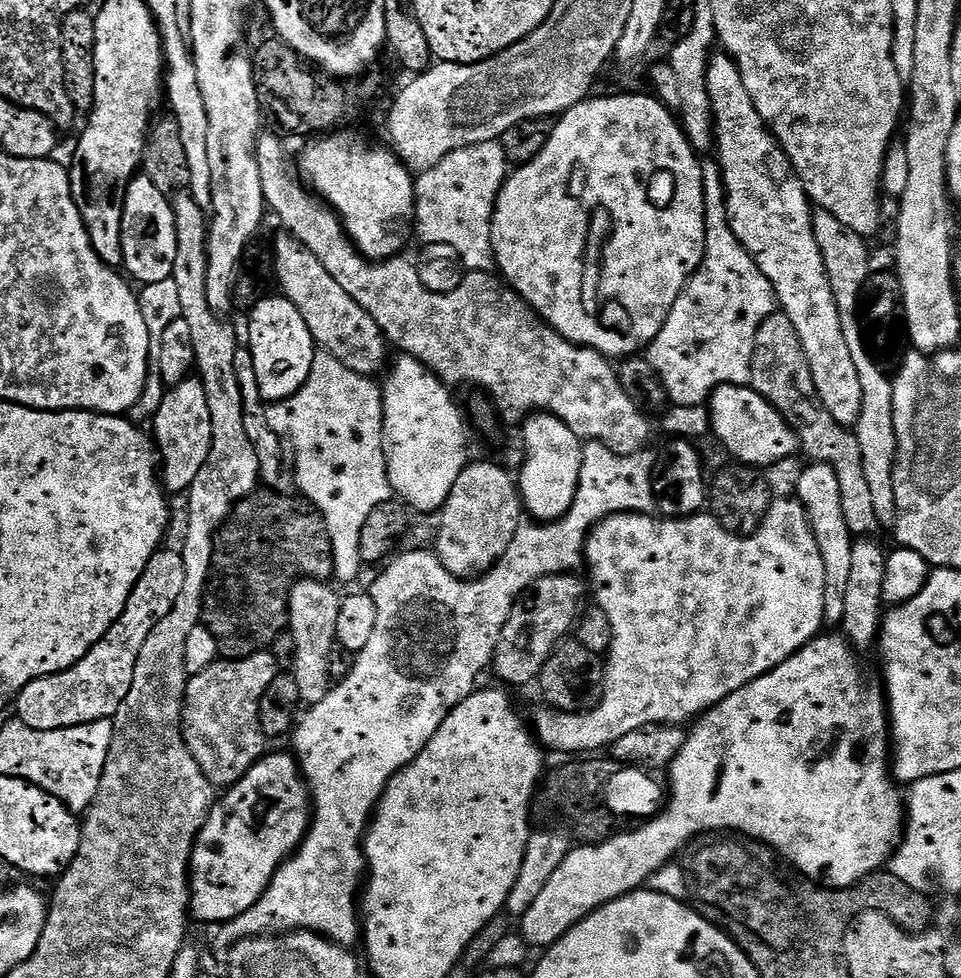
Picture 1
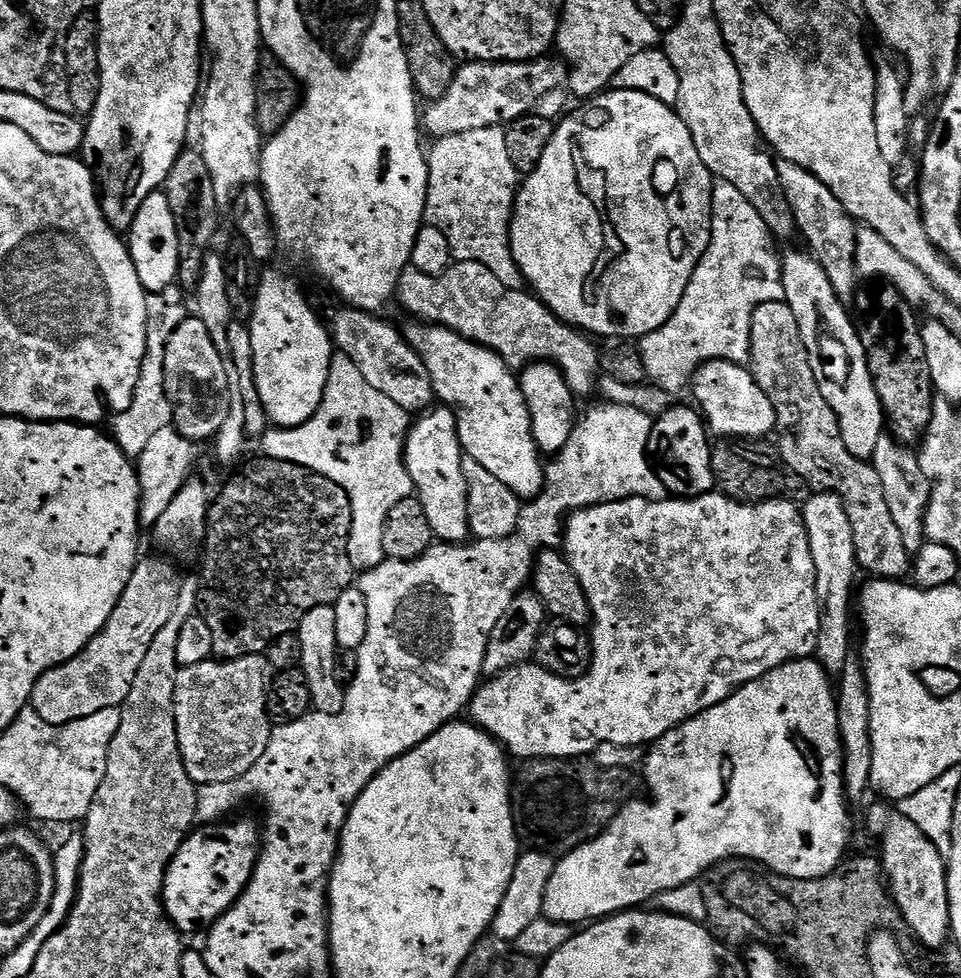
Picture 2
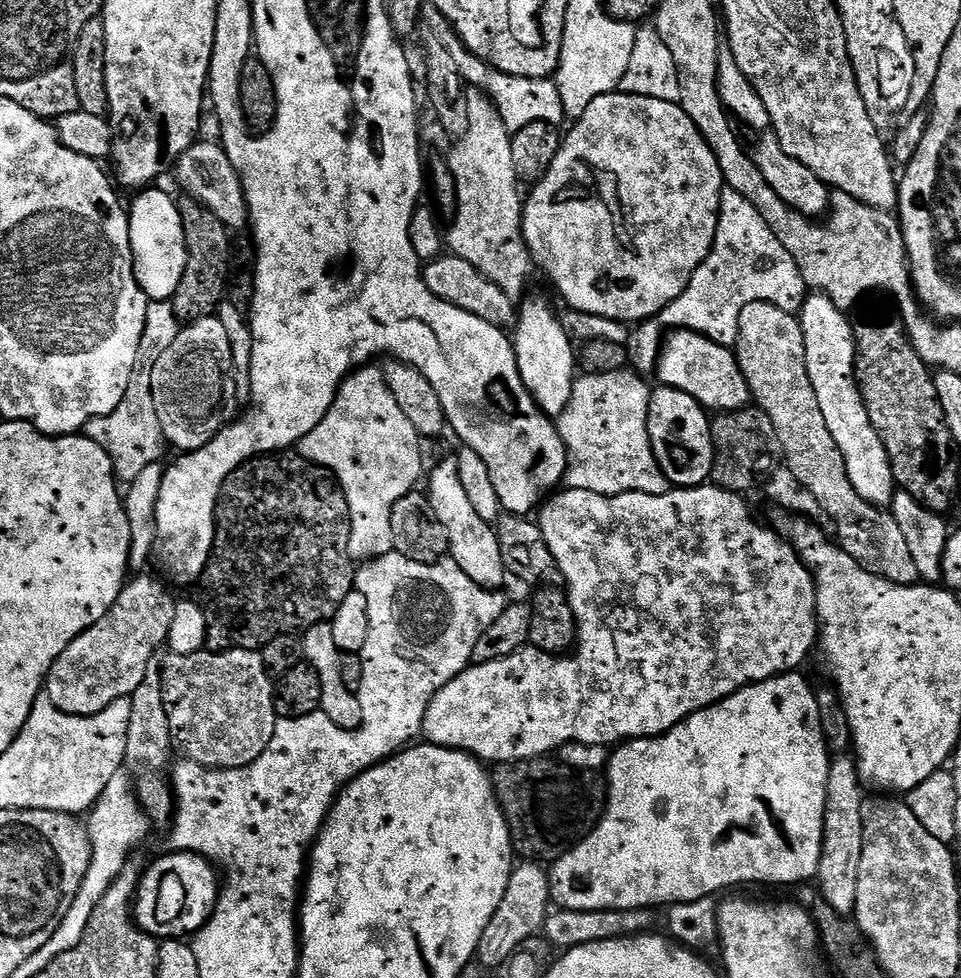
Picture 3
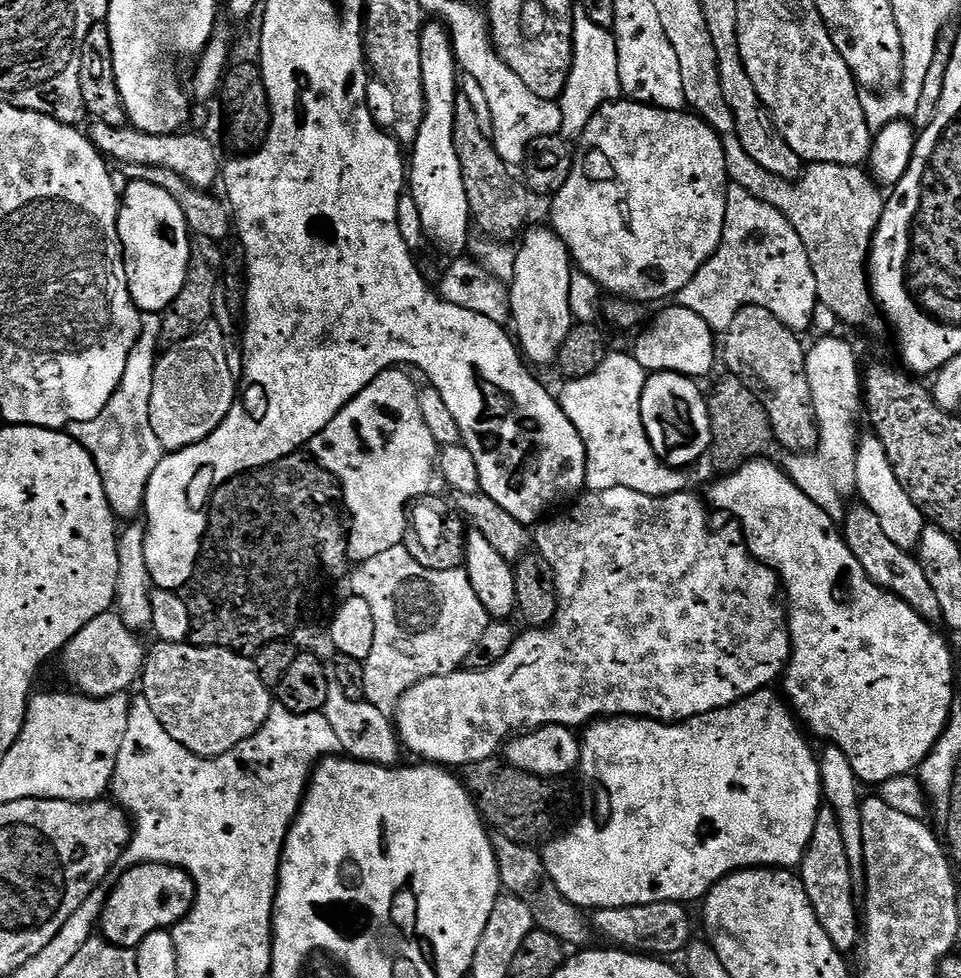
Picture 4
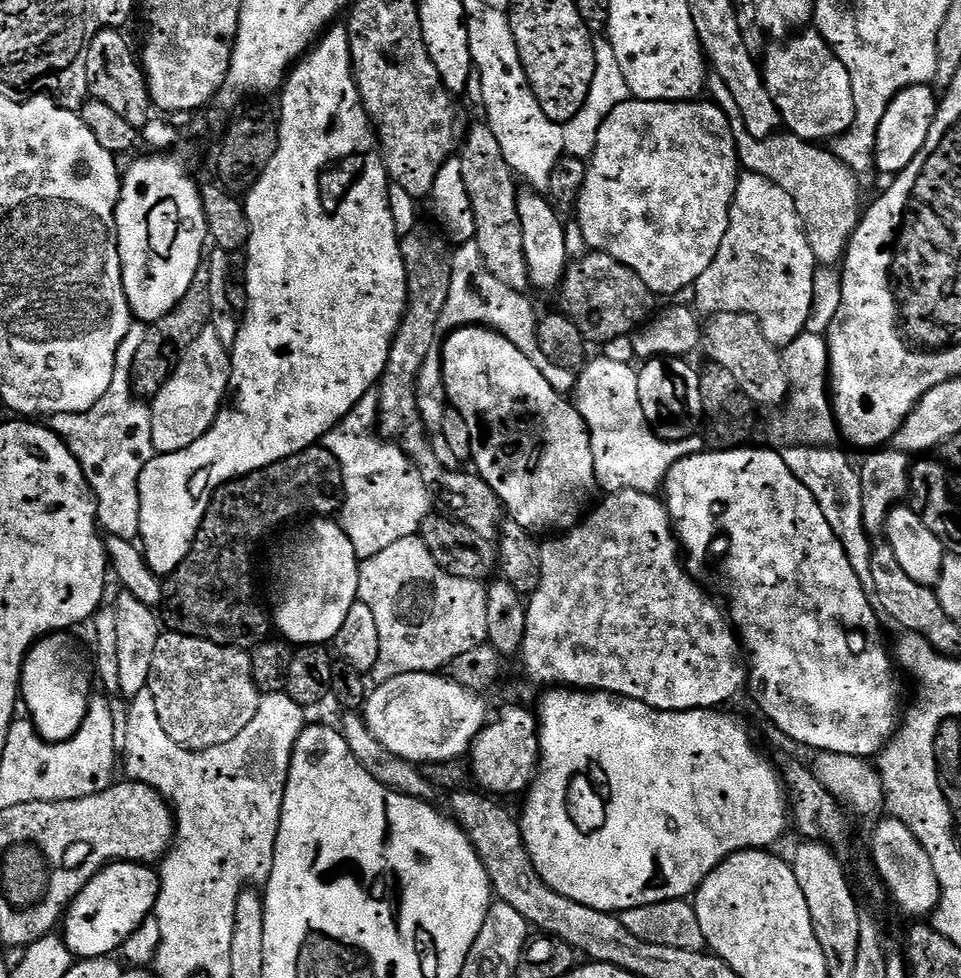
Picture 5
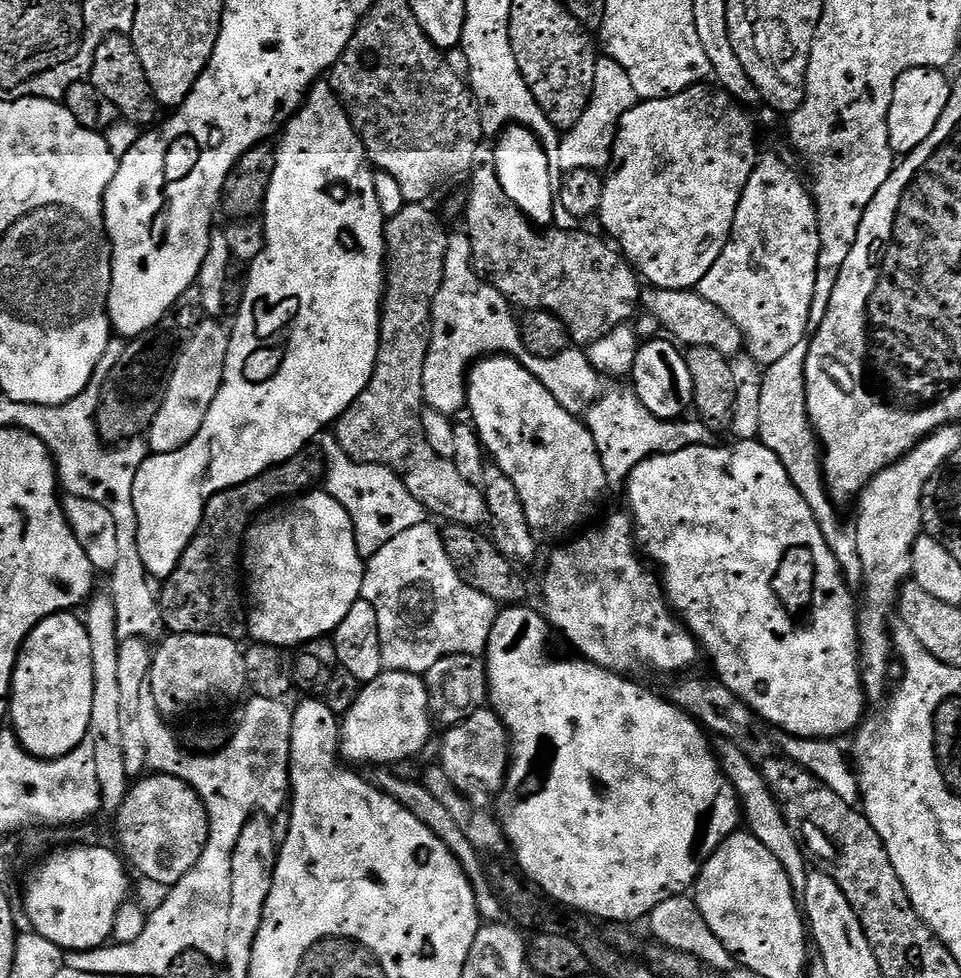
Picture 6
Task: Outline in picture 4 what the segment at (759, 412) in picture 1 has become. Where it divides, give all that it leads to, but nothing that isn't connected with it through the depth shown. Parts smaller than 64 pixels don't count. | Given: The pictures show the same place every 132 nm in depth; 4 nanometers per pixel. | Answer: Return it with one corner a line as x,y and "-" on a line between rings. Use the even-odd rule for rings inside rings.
677,304
669,305
650,324
650,326
635,340
632,353
639,364
647,372
676,372
684,376
701,378
708,375
718,360
718,346
714,344
715,332
704,318
692,310
686,310

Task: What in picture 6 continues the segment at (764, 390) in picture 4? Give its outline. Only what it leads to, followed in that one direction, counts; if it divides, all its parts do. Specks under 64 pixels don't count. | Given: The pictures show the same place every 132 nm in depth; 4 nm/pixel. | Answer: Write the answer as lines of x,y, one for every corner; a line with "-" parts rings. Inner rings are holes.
645,287
642,292
642,308
645,313
653,315
660,323
661,329
677,345
697,348
710,346
710,350
718,350
718,354
735,358
745,351
746,341
742,330
714,306
714,302
706,302
699,291
683,288
670,290
669,288

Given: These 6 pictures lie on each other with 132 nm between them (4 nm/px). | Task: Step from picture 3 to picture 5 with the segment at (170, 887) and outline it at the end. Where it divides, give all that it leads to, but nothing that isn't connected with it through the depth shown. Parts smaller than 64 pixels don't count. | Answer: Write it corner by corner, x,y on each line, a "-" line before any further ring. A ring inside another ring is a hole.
113,862
100,871
97,876
72,899
72,904
64,914
62,921
62,937
64,944
72,952
73,957
80,960
99,960
119,953
124,947
126,938
142,926
144,920
153,915
156,899
160,897
160,878
155,867
131,862

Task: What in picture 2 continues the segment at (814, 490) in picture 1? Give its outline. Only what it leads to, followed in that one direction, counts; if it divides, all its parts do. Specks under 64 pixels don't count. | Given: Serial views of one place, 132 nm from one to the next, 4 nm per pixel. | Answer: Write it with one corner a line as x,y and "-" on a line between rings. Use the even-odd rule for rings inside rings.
819,491
805,505
802,506
804,513
804,525
806,526
807,541
810,542
810,552
813,555
815,566
815,590
818,595
819,604
819,630
816,639
816,650
814,658
823,666
825,672
832,678
838,678
845,669
846,662
851,659
850,652
850,604
854,602
854,591
856,585
856,547
854,546
853,527
850,526
847,505
833,492

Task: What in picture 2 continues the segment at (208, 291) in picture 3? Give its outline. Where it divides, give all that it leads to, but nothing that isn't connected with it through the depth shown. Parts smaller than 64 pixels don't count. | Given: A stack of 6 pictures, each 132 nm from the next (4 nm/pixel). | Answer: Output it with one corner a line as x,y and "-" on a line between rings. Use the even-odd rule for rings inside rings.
199,150
181,152
178,162
174,162
174,170
170,170
166,178
162,191
170,202
170,214
174,214
178,230
180,247
178,284
185,290
192,290
197,287
203,272
204,257
213,247
212,239
220,228
220,212
222,212
222,205
215,198
214,182
211,181
210,170
203,161
203,154

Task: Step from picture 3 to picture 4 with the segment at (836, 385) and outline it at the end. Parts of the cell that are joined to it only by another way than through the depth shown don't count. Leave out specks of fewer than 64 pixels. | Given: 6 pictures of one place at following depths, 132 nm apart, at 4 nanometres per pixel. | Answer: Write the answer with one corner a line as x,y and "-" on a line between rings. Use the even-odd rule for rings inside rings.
875,434
861,435
856,445
856,491
860,496
859,503
870,509
874,518
878,518
886,538
894,542
894,546
916,550
926,525
923,514
913,502
912,495
898,482
894,474
894,466
890,466
890,458
882,446
879,436

